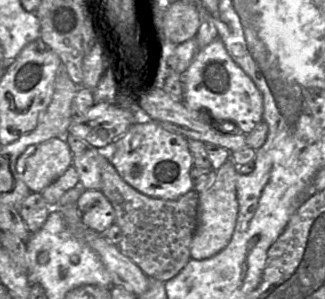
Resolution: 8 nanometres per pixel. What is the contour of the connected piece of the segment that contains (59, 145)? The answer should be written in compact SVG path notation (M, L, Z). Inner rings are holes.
M64 137L51 138L27 158L22 180L31 192L40 193L66 172L73 156Z

